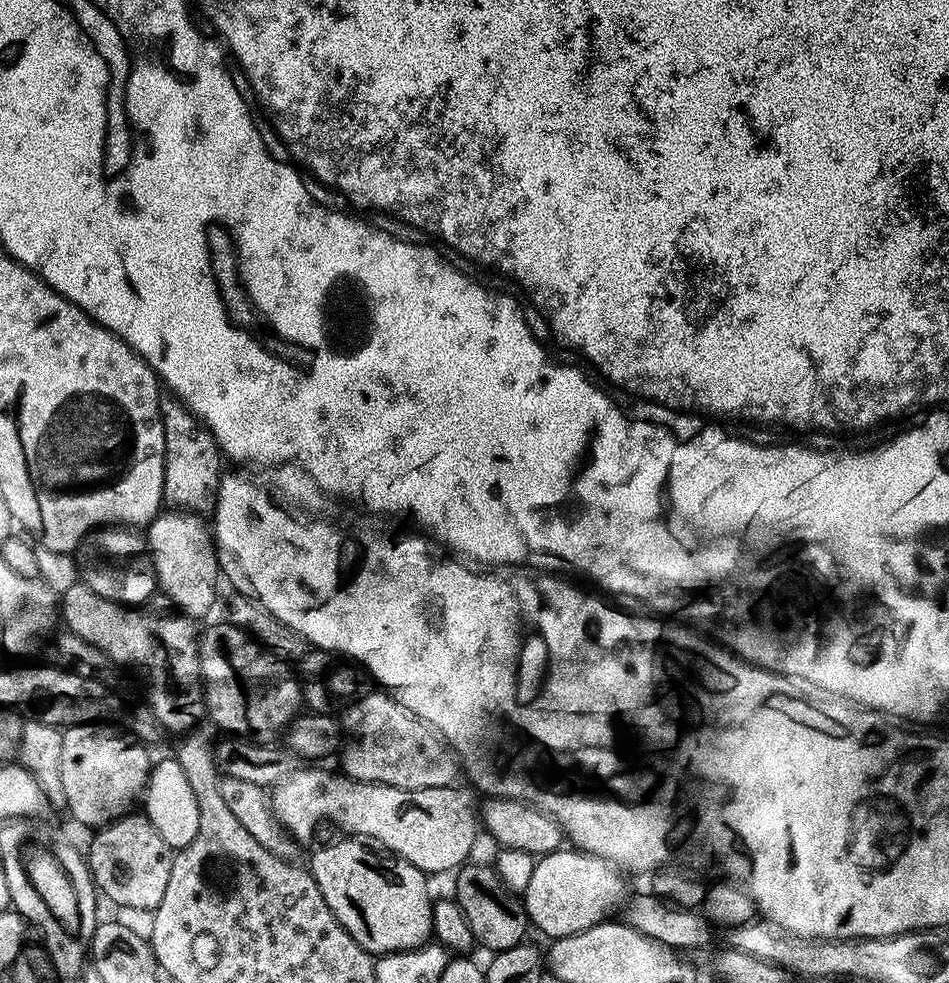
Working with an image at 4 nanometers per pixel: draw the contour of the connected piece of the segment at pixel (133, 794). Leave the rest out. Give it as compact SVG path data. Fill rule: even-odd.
M95 723L75 724L73 728L63 729L62 758L58 758L58 774L62 774L62 794L67 811L72 811L78 823L89 824L92 830L125 815L135 800L137 803L148 782L150 759L144 753L147 752L145 745L108 728L111 727Z

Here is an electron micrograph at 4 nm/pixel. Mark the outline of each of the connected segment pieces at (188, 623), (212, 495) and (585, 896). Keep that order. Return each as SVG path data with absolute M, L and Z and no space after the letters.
M74 583L58 600L58 616L63 627L78 634L109 661L133 668L144 679L148 691L146 703L165 733L184 736L205 719L198 628L191 619L175 611L159 612L153 606L115 604L113 600L94 594L90 586Z
M175 398L161 399L160 418L164 435L164 504L172 510L211 513L216 507L216 491L222 475L222 453L216 439L208 427Z
M564 846L537 859L534 874L530 874L530 886L526 886L526 890L522 894L524 912L528 915L531 927L545 932L552 940L573 936L590 926L603 924L613 915L614 908L619 909L625 903L629 892L627 886L624 885L624 879L626 879L625 873L609 860L603 860L589 852L581 852Z

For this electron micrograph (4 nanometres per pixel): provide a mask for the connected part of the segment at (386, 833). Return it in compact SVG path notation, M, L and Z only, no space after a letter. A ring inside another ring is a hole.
M324 766L300 767L270 788L272 810L294 839L307 842L315 834L320 820L329 820L349 837L385 844L391 855L399 856L426 874L451 873L471 857L468 855L476 844L476 831L479 833L482 828L475 791L467 792L457 786L406 790L352 780L339 771L327 772L320 768Z

